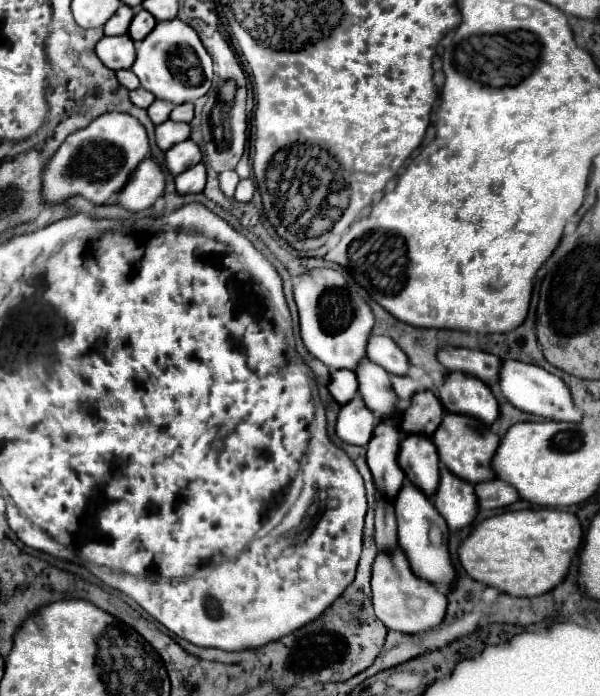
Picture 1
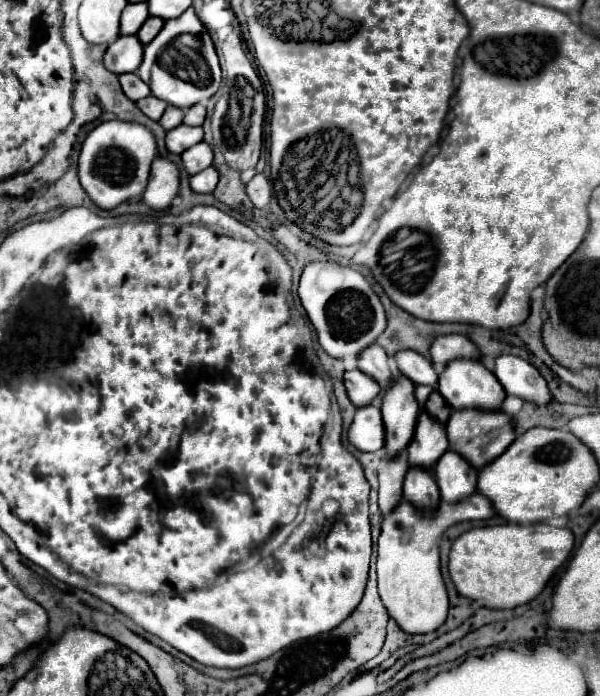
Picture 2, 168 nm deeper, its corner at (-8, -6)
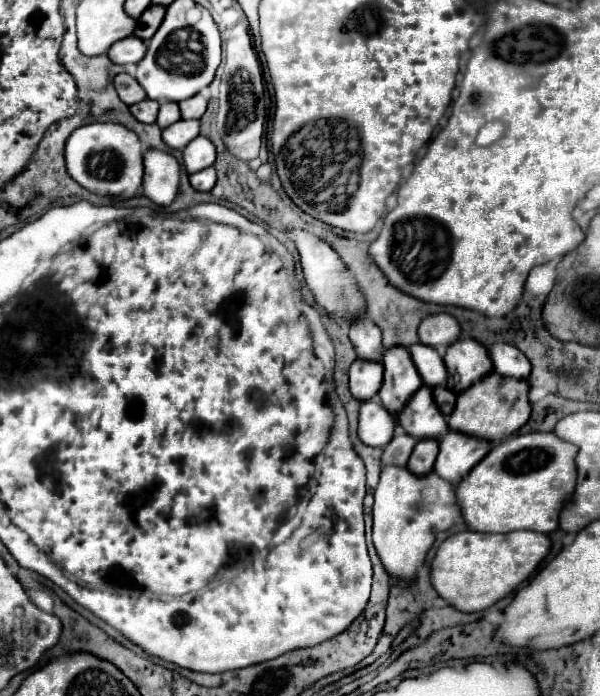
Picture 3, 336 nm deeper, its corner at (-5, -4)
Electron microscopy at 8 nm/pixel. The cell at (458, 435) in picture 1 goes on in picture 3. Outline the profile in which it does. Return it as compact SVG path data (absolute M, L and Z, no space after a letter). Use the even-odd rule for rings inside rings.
M491 373L457 397L457 405L449 415L449 429L459 431L463 435L479 437L483 441L497 443L527 423L531 415L527 393L529 383L525 379L519 381L511 377L501 377L499 373Z

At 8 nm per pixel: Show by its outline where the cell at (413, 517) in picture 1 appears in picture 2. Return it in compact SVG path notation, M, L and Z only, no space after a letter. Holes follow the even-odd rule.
M410 467L404 481L404 497L424 511L434 509L440 503L440 491L430 469Z

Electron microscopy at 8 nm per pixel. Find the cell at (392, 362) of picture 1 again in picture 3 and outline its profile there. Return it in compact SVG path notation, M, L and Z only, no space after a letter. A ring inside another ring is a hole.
M415 343L409 347L409 353L413 357L413 363L417 365L417 371L421 373L421 379L427 387L437 387L443 385L447 379L447 369L443 359L433 347Z

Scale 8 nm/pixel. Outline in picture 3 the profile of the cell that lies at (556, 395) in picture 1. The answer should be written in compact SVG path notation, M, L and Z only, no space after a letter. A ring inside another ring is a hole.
M495 343L489 349L491 361L495 365L495 371L503 377L517 377L517 379L527 379L531 373L531 363L529 359L513 345L507 343Z

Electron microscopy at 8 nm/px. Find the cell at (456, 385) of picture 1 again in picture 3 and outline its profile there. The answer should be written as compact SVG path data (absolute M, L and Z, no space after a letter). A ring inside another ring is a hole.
M457 339L453 345L449 345L443 359L447 365L445 387L453 389L453 393L469 389L469 385L477 383L481 377L487 377L493 371L487 349L473 339Z

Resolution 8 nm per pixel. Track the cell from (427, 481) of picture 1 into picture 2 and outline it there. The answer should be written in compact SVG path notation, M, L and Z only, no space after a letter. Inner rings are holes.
M422 411L416 421L414 437L408 445L410 465L416 463L418 467L432 469L432 465L436 463L436 459L440 459L444 451L448 451L448 437L444 425L428 417L426 411Z

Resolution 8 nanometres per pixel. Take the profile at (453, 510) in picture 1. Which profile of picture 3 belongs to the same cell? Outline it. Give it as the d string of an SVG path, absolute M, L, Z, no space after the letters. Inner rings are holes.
M449 431L439 441L439 455L433 471L451 485L457 485L457 481L467 477L473 465L477 465L491 447L493 445L487 441L477 441L475 437L465 437L461 433Z

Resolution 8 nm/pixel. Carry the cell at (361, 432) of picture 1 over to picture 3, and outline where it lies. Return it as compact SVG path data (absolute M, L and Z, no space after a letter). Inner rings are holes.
M379 397L361 403L359 409L359 439L369 447L385 447L395 429L395 419L383 409Z

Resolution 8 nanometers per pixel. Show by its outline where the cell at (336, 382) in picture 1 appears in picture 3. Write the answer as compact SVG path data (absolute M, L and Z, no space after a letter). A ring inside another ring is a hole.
M357 359L349 369L349 389L359 401L371 399L383 381L383 365L379 361Z

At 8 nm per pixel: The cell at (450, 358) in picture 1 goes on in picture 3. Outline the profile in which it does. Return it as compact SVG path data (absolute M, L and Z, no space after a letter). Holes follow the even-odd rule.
M447 313L431 315L431 317L423 319L423 323L419 325L419 341L423 345L429 345L429 347L435 347L441 351L445 347L449 347L453 341L457 341L459 337L461 337L461 327Z

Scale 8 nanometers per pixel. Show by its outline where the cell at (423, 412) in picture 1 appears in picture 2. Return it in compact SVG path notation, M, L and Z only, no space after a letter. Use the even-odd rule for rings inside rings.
M432 391L432 395L428 397L426 401L426 411L440 423L446 423L450 413L452 413L452 407L446 403L446 399L438 393L438 391Z

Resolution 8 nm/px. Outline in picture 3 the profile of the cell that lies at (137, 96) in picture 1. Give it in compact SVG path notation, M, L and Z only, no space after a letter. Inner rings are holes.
M145 99L141 103L135 103L129 107L133 117L141 123L155 123L157 119L157 111L159 111L159 103L153 101L153 99Z

